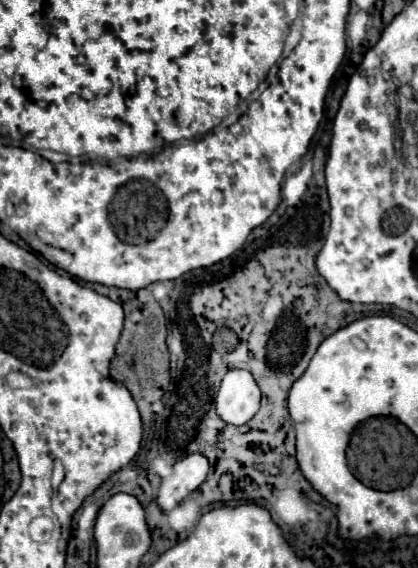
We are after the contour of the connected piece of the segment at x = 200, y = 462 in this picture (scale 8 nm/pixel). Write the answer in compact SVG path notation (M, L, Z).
M192 453L184 459L180 459L174 469L172 475L166 477L160 485L156 503L160 505L160 509L164 513L170 513L184 497L188 497L192 491L196 491L208 473L208 459L200 453Z

